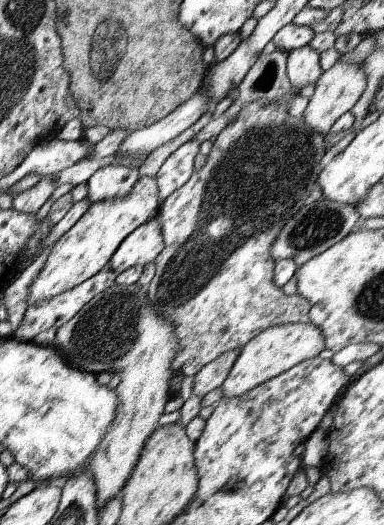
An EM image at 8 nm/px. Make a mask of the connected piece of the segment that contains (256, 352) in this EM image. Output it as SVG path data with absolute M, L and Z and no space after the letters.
M310 321L268 327L242 347L227 379L221 385L223 396L239 397L242 393L247 393L250 389L291 369L299 362L317 357L323 349L326 349L325 338L321 330Z

